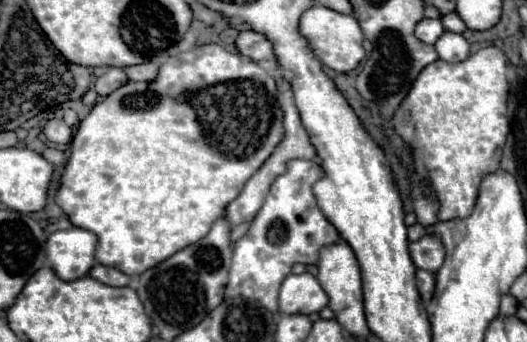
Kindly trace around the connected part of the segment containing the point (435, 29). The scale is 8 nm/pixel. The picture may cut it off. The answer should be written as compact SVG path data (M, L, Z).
M423 18L415 28L415 36L425 44L435 44L443 32L445 28L441 20L431 20L431 18Z

